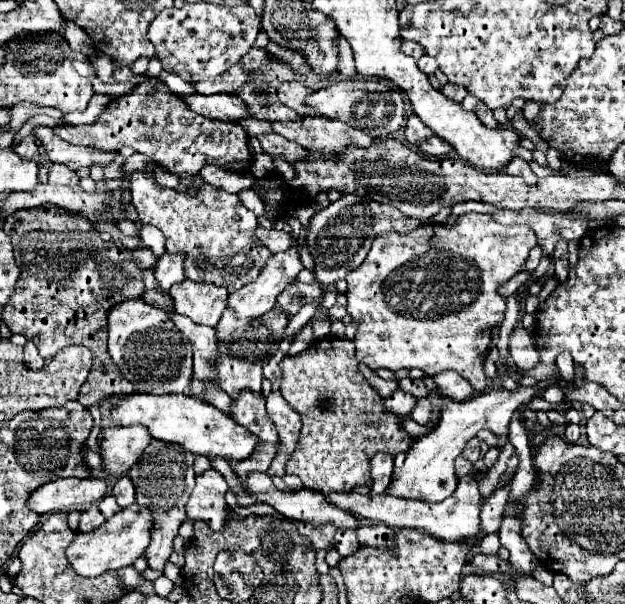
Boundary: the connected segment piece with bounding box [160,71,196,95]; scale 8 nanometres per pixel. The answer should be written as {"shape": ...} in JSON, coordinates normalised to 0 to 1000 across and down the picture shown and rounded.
{"shape":[[[259,118],[259,121],[256,121],[256,131],[259,131],[259,134],[272,144],[272,151],[282,154],[282,157],[304,157],[304,154],[314,154],[314,144],[310,144],[307,137],[288,131],[285,124],[275,124],[275,121]]]}

